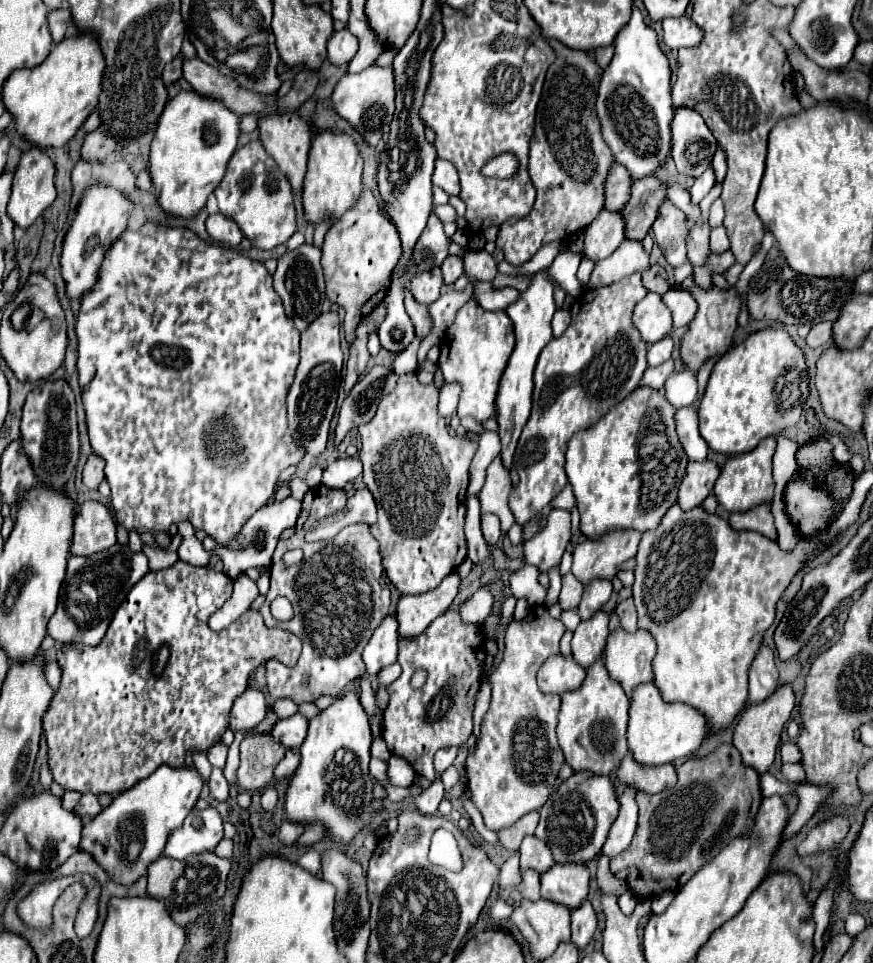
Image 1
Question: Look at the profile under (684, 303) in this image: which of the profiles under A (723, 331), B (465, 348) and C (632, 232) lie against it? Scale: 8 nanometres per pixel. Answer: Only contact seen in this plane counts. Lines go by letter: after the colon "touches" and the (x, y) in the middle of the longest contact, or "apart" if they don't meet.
A: touches (695, 301)
B: apart
C: apart

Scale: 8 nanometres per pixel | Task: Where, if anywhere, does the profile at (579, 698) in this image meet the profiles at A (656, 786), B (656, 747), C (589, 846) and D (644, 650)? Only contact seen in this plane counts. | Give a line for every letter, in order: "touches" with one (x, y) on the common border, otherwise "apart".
A: touches (621, 762)
B: touches (627, 726)
C: touches (591, 772)
D: touches (615, 680)

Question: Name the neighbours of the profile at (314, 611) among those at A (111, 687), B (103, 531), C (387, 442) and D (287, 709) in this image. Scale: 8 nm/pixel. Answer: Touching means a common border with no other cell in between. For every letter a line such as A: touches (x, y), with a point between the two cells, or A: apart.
A: touches (283, 629)
B: apart
C: touches (378, 547)
D: touches (284, 699)

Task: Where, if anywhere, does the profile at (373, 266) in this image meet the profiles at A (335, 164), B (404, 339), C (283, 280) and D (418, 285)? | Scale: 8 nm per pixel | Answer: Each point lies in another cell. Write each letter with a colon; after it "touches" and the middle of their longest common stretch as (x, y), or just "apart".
A: touches (350, 207)
B: touches (387, 290)
C: touches (322, 274)
D: apart

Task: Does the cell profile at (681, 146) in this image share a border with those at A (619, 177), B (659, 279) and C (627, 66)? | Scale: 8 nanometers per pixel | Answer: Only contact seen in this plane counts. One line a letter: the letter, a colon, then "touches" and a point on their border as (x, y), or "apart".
A: apart
B: apart
C: touches (671, 132)

